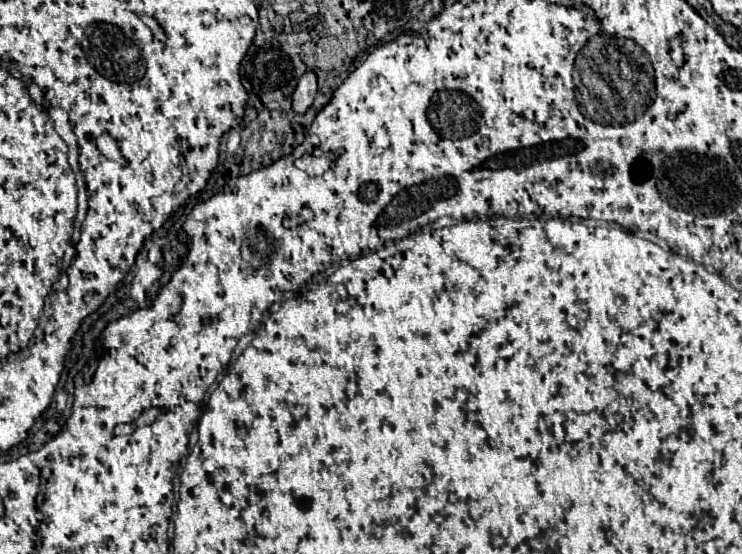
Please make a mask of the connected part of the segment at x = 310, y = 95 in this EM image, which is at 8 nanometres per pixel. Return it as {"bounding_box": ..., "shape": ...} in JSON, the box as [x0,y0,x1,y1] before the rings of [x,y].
{"bounding_box":[292,73,316,113],"shape":[[[306,73],[298,81],[298,87],[292,95],[292,109],[296,113],[306,113],[308,107],[312,105],[312,101],[314,101],[314,95],[316,95],[316,75]]]}

